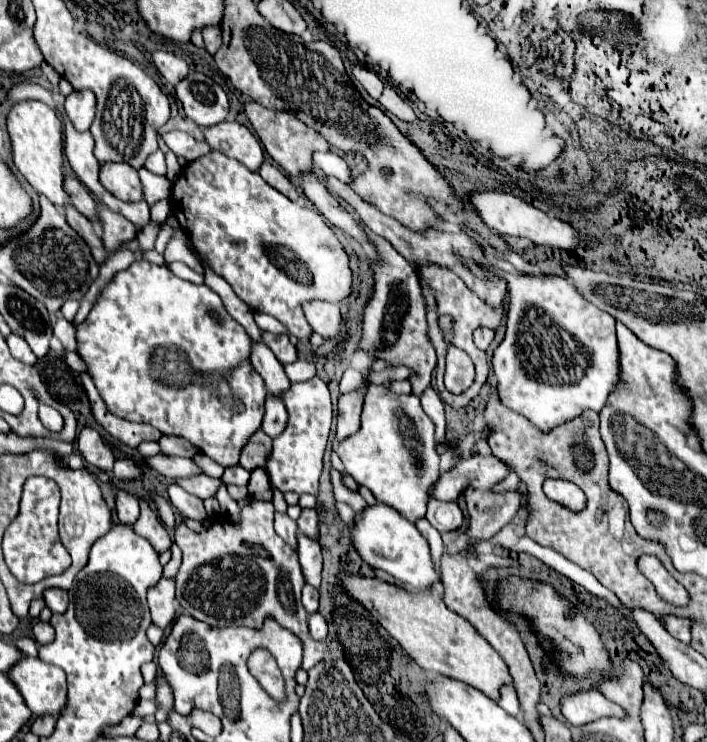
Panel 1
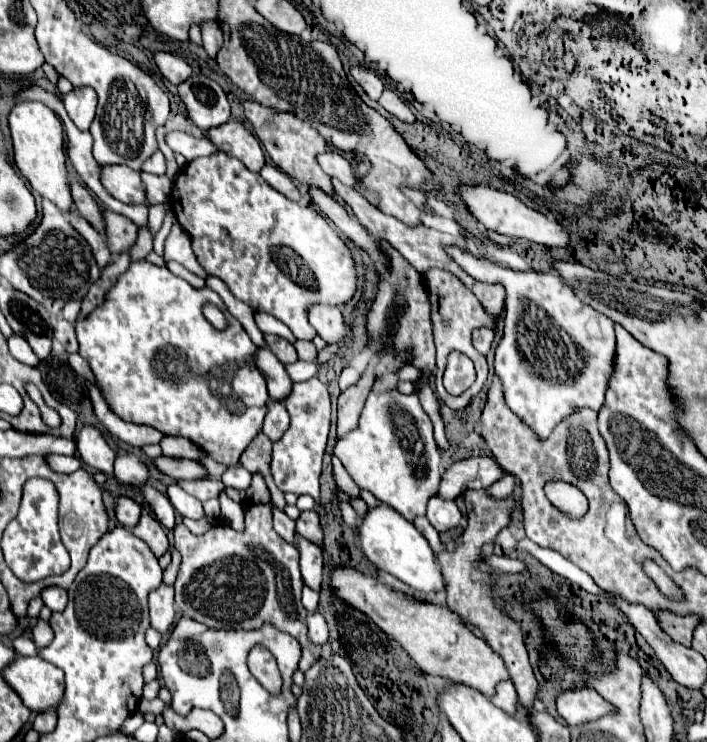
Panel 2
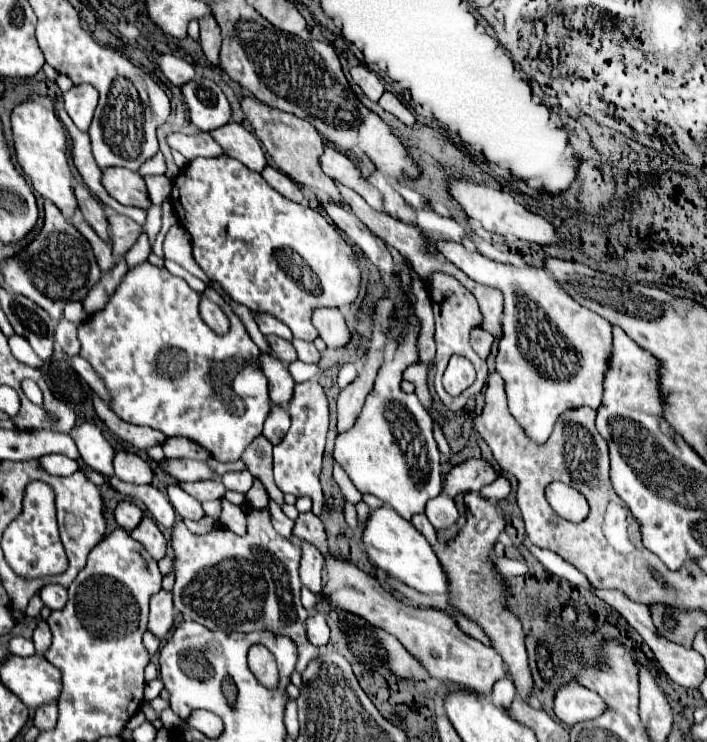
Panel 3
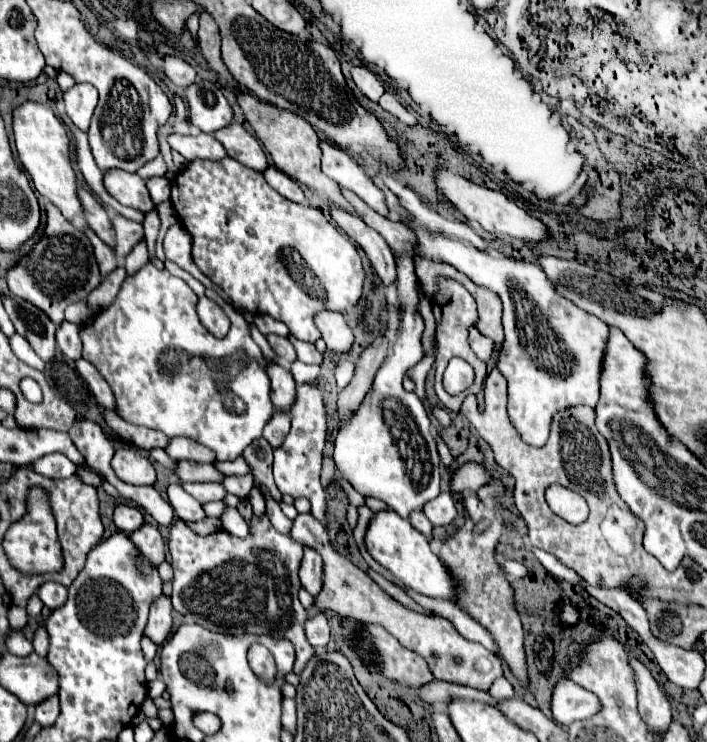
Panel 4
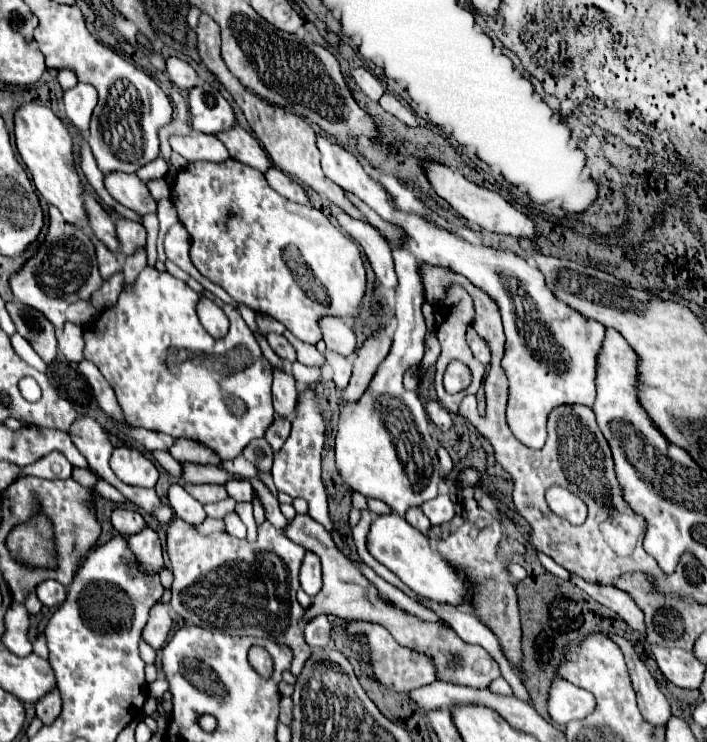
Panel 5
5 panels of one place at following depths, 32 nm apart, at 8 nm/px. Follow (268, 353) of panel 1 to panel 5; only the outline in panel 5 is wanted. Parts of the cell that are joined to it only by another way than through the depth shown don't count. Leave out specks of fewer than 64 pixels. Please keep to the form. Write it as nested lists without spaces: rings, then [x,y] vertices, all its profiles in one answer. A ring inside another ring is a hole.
[[[274,370],[274,384],[272,384],[272,396],[274,396],[274,410],[278,418],[290,418],[298,404],[298,390],[296,380],[292,374],[284,370]]]

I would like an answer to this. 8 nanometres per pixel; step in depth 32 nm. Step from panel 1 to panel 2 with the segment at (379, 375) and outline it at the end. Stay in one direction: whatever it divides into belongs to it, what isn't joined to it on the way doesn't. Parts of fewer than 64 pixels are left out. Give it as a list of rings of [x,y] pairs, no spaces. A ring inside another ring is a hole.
[[[412,365],[403,366],[397,373],[400,381],[416,382],[421,378],[422,372]]]

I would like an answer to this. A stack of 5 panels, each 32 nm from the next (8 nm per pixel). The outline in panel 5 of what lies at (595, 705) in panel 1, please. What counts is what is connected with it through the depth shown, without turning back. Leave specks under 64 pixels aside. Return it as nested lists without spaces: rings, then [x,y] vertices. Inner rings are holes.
[[[556,678],[550,686],[546,708],[554,724],[566,726],[570,720],[586,718],[594,710],[594,696],[584,688]]]

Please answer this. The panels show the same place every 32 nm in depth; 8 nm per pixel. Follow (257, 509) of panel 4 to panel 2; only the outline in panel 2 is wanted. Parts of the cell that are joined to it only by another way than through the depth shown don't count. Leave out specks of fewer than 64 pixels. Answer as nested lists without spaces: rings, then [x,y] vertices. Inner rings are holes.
[[[254,474],[252,484],[250,484],[250,488],[246,490],[246,498],[248,498],[252,504],[270,504],[270,492],[268,492],[266,482],[264,482],[262,476]]]

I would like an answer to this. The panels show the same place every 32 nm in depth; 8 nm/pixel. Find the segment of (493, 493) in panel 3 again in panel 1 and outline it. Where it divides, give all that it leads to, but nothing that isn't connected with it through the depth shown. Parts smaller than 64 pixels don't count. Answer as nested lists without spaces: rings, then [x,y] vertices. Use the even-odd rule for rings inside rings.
[[[510,472],[510,474],[504,480],[492,488],[492,491],[503,493],[509,490],[514,490],[517,488],[519,482],[520,479],[518,475],[515,472]]]

